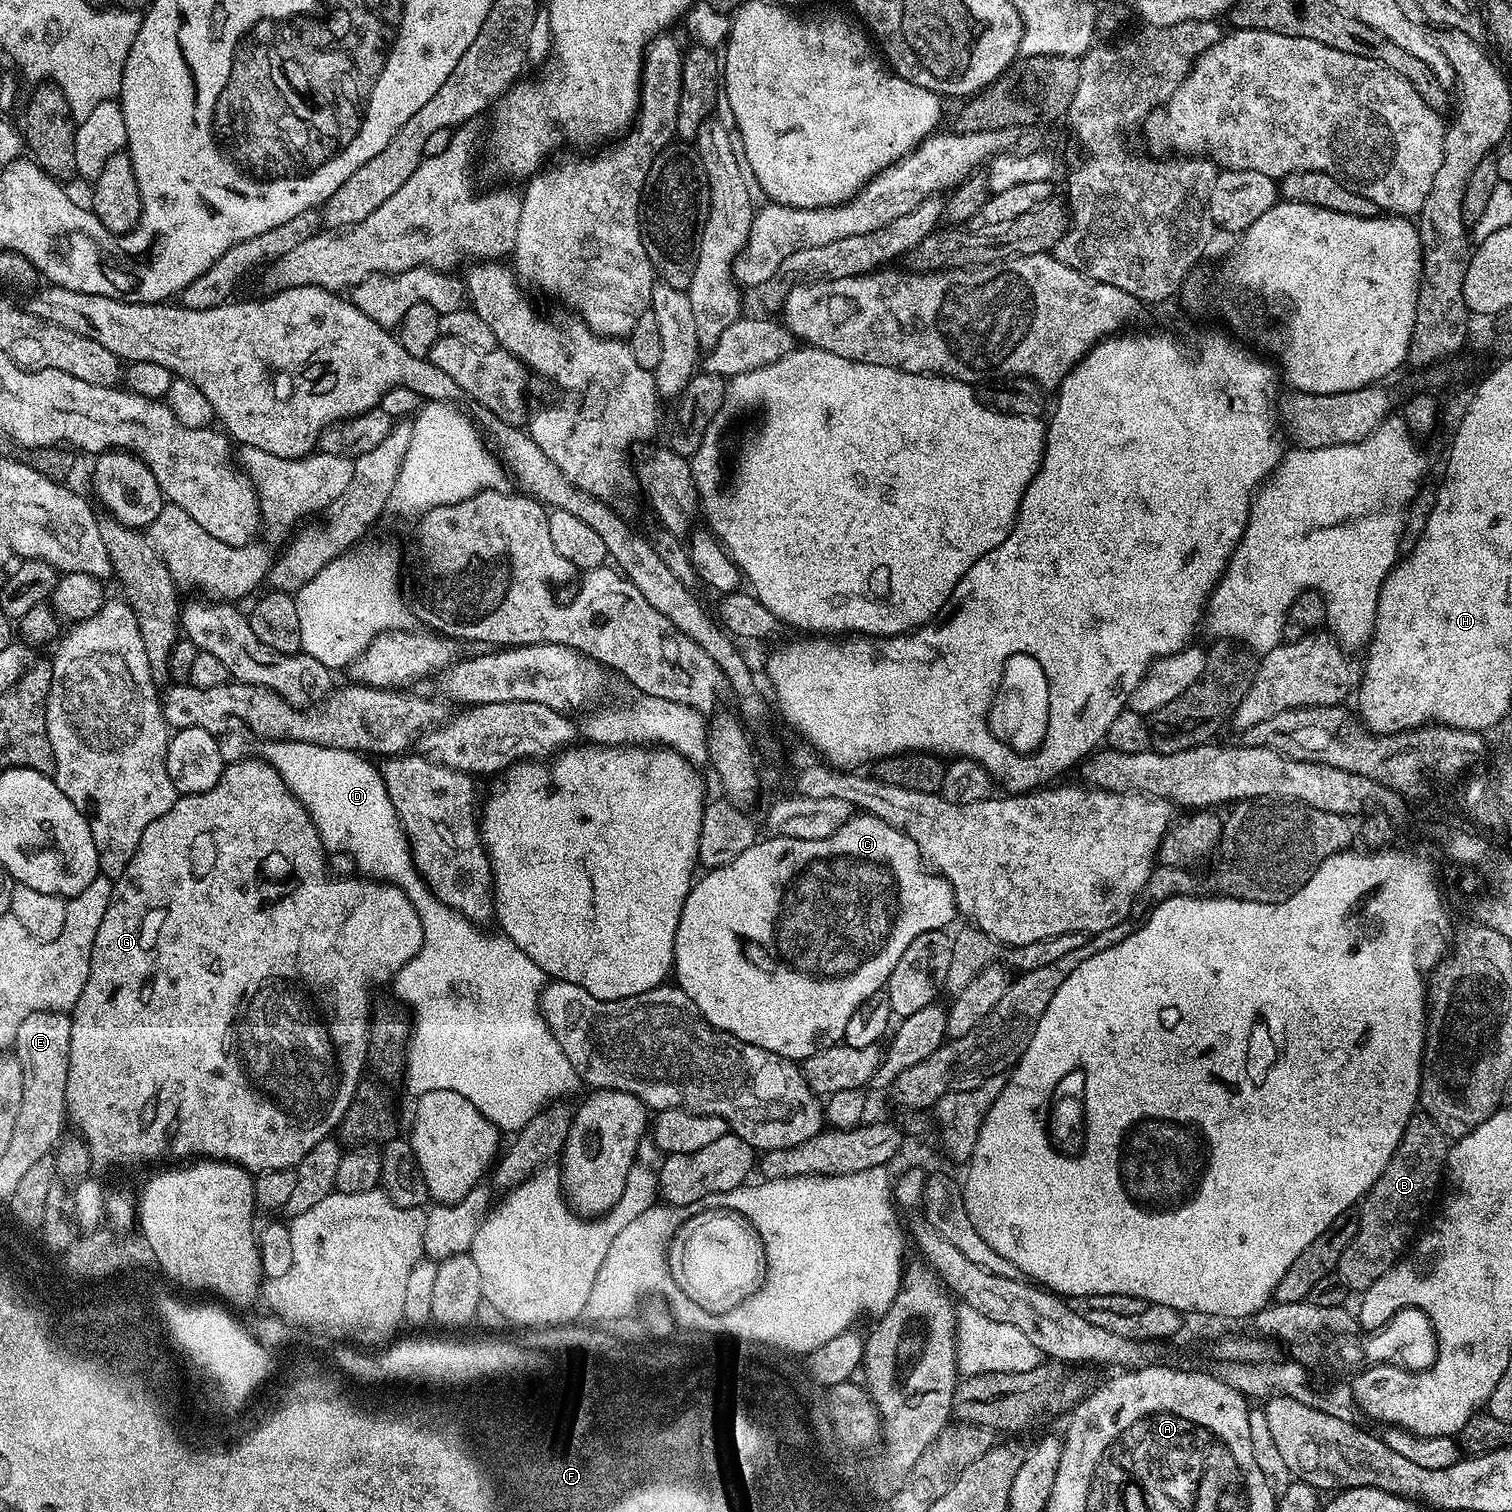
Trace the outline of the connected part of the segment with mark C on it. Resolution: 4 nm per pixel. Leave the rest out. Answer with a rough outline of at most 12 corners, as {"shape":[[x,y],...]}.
{"shape":[[894,826],[768,836],[682,906],[675,983],[797,1062],[958,916]]}

